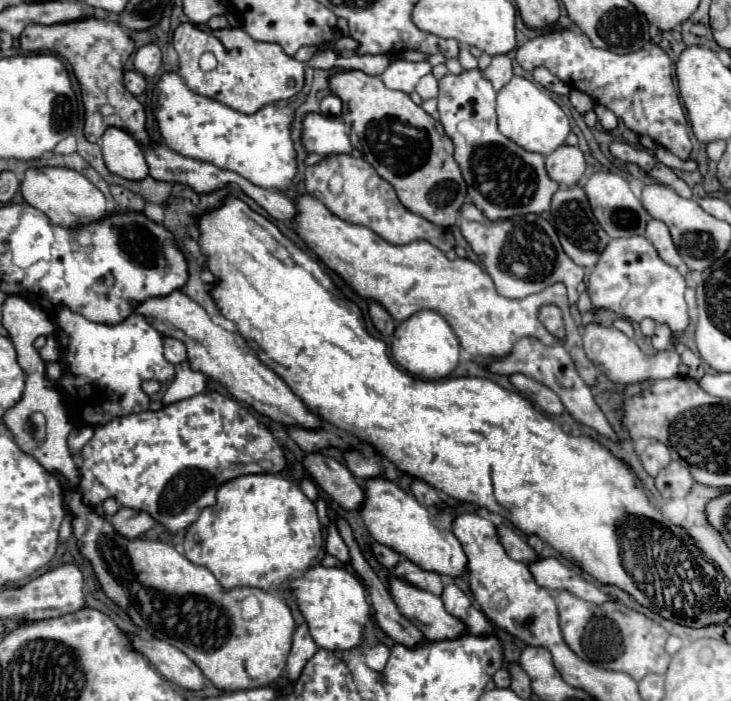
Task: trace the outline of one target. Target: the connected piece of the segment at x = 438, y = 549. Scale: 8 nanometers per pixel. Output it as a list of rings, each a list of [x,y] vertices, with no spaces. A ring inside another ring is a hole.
[[[383,477],[365,479],[363,491],[365,491],[365,501],[359,509],[359,515],[375,541],[395,549],[399,555],[407,557],[419,567],[425,567],[427,571],[437,571],[441,575],[451,575],[451,577],[465,573],[467,559],[461,549],[461,543],[451,533],[451,529],[445,527],[439,519],[435,519],[427,507],[417,503],[413,495],[409,495],[397,483],[387,481]]]

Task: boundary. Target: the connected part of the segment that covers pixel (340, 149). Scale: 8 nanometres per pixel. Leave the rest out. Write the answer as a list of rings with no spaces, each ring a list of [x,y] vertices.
[[[309,113],[303,119],[303,145],[307,153],[319,155],[337,155],[351,153],[353,147],[349,143],[349,133],[341,117],[327,117]]]

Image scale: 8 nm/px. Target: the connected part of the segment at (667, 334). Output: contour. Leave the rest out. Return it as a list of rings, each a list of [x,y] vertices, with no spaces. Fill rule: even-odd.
[[[657,325],[655,335],[653,335],[653,347],[659,351],[667,349],[669,341],[671,341],[671,329],[667,325]]]

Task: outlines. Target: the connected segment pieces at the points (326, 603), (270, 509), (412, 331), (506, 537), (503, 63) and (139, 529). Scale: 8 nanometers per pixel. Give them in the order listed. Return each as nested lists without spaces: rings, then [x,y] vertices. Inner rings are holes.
[[[311,567],[301,577],[289,581],[289,589],[303,613],[309,633],[317,647],[327,651],[343,651],[361,643],[363,625],[371,619],[373,609],[367,603],[363,583],[341,567]]]
[[[269,473],[241,475],[217,491],[215,507],[201,511],[183,545],[185,557],[209,567],[225,589],[269,589],[311,565],[323,547],[323,529],[315,505],[293,481]]]
[[[419,311],[409,319],[401,321],[393,333],[391,355],[409,373],[423,379],[443,379],[453,373],[459,361],[459,339],[451,325],[437,311]]]
[[[501,525],[499,527],[499,535],[501,535],[501,543],[503,543],[503,547],[505,547],[505,551],[507,551],[507,555],[511,559],[521,561],[525,565],[531,565],[531,563],[541,559],[541,555],[533,547],[529,547],[527,541],[517,531]]]
[[[497,55],[497,57],[493,57],[491,65],[483,71],[483,77],[493,83],[493,89],[495,89],[495,91],[499,91],[499,89],[513,77],[511,59],[509,59],[507,55]]]
[[[121,507],[117,515],[111,517],[111,523],[115,531],[127,539],[137,539],[139,535],[143,535],[145,531],[149,531],[155,525],[155,521],[147,513],[135,511],[129,507]]]

